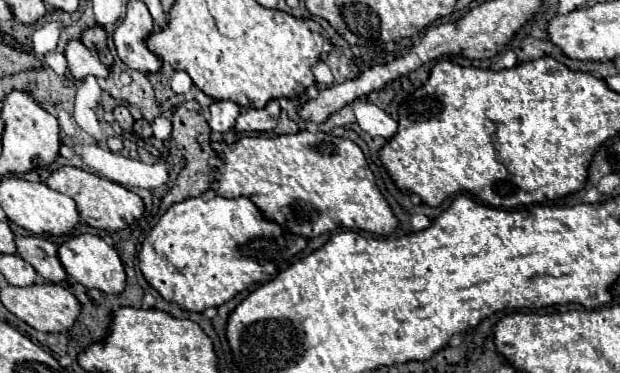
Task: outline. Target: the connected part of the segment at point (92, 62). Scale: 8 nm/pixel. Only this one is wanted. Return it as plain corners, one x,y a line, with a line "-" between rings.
71,40
67,44
65,58
69,62
69,72
75,80
83,80
87,76
97,76
97,78
107,78
109,76
109,70
101,64
97,52
89,50
79,40

